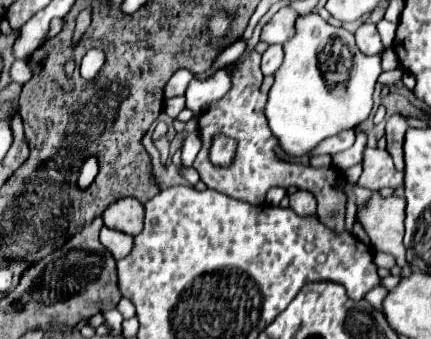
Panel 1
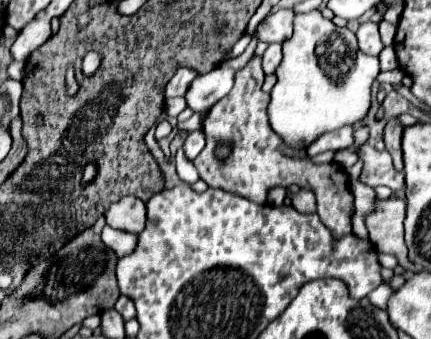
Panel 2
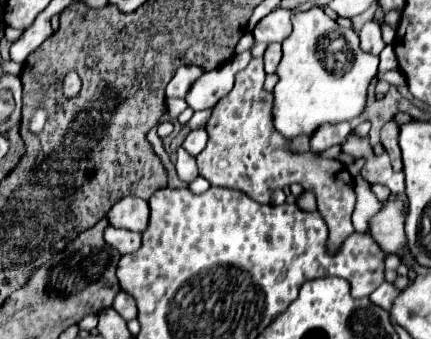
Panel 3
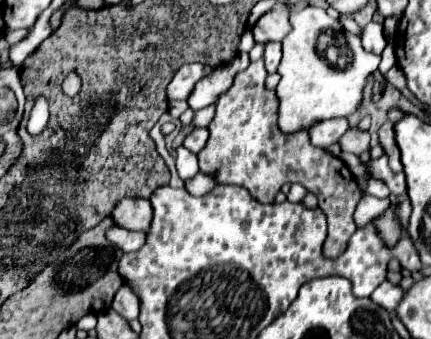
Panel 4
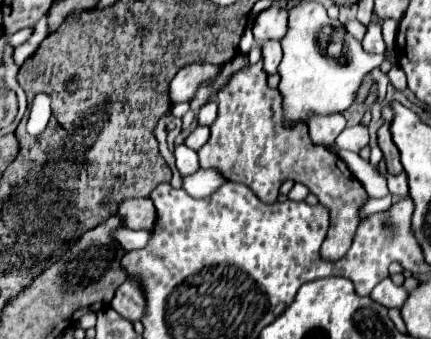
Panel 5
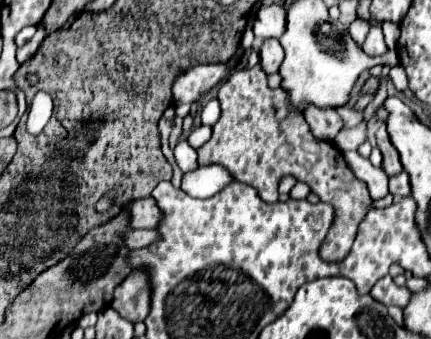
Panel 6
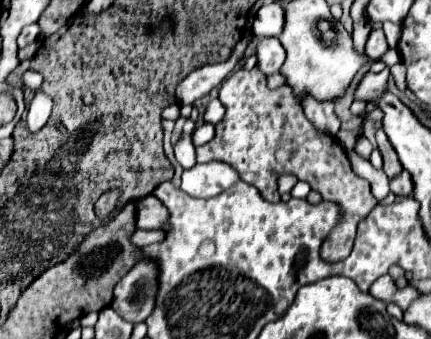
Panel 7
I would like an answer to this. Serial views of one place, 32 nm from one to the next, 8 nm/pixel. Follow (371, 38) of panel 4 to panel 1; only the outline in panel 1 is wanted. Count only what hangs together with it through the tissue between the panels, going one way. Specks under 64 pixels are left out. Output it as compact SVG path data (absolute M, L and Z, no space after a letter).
M362 24L354 32L354 36L356 36L356 46L360 48L360 52L364 52L368 56L378 54L378 52L384 50L384 46L380 42L380 36L378 36L378 30L376 30L374 24Z

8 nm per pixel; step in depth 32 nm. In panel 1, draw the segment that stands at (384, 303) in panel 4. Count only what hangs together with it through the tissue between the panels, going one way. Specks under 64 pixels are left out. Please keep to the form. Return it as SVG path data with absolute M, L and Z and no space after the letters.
M376 286L376 288L372 288L370 292L366 292L366 296L364 296L364 298L366 298L374 308L382 308L382 300L384 300L382 296L386 296L386 292L388 292L386 288Z

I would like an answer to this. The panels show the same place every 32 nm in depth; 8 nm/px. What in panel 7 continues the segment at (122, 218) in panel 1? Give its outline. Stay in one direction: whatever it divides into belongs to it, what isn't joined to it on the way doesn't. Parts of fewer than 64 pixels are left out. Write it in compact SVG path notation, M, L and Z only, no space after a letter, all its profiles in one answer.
M146 196L136 202L136 228L158 230L168 220L168 210L154 196Z

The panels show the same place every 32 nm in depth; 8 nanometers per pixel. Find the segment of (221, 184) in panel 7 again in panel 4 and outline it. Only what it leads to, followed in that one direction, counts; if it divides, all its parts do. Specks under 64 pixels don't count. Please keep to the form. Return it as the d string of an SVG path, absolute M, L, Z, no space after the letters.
M198 172L192 180L186 180L186 188L188 188L188 192L190 192L192 196L204 196L204 194L210 192L214 186L216 186L216 182L214 182L210 176L202 174L202 172Z

